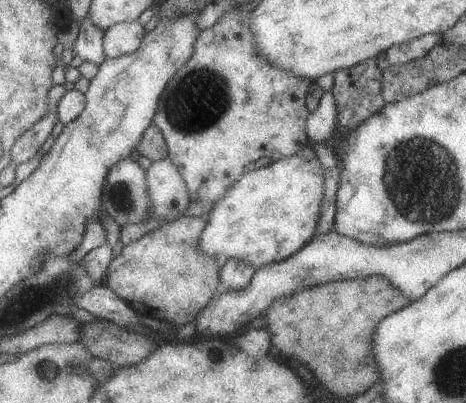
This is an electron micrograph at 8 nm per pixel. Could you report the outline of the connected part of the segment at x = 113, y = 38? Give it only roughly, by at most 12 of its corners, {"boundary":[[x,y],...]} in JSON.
{"boundary":[[140,20],[111,26],[105,53],[136,52],[147,33]]}

